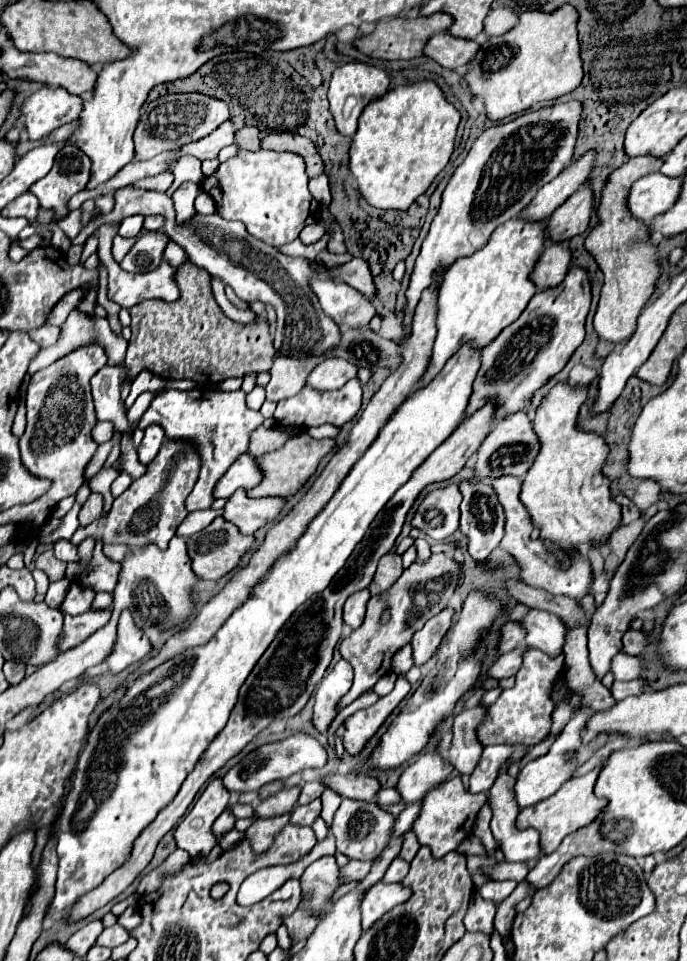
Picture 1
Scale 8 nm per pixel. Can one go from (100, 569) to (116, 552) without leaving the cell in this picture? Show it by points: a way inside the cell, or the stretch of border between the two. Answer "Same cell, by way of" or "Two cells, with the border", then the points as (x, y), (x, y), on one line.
Two cells, with the border (104, 546), (104, 548), (102, 549), (104, 555), (109, 560), (112, 560), (114, 563), (118, 562), (119, 564), (121, 564)

